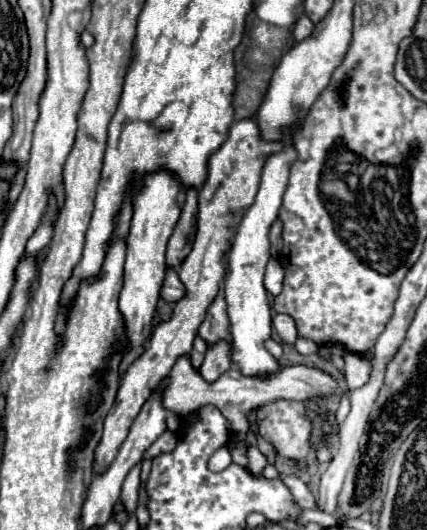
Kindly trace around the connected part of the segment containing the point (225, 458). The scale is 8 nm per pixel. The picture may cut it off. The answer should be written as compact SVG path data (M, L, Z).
M227 447L217 449L217 451L211 455L211 459L209 459L209 469L211 469L211 471L223 471L223 469L229 467L229 465L231 465L231 453L229 453Z

